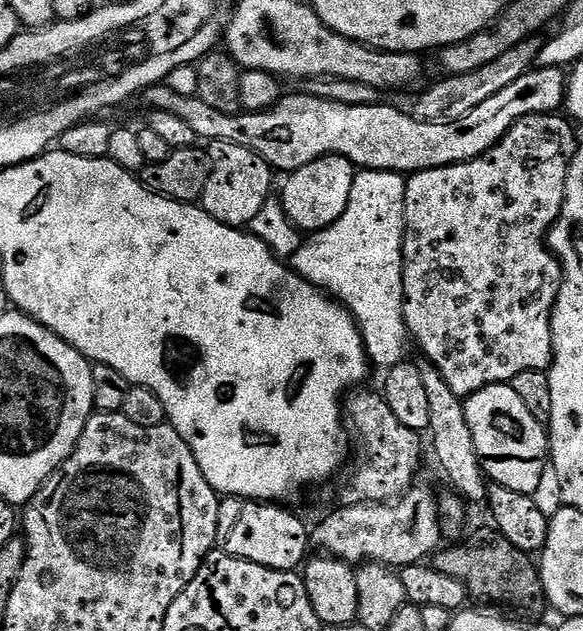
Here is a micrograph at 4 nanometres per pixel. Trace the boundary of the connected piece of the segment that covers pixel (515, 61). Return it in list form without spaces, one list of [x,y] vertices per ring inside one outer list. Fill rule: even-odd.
[[[538,37],[526,38],[517,48],[509,48],[501,60],[493,60],[490,64],[485,64],[485,68],[477,68],[477,72],[468,74],[457,74],[454,76],[440,77],[440,82],[435,82],[422,95],[421,93],[415,99],[414,115],[416,118],[426,122],[452,122],[461,120],[477,104],[489,100],[496,92],[502,92],[513,80],[521,80],[539,62],[539,52],[541,42]]]

